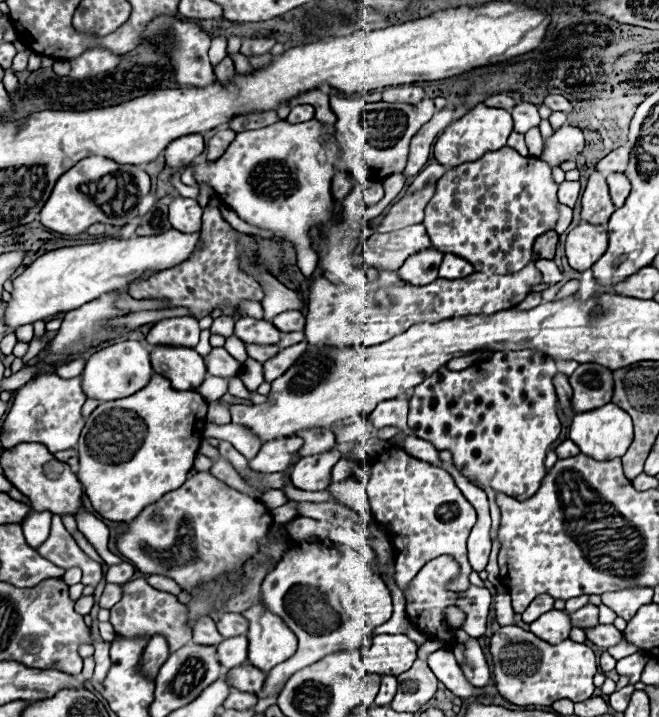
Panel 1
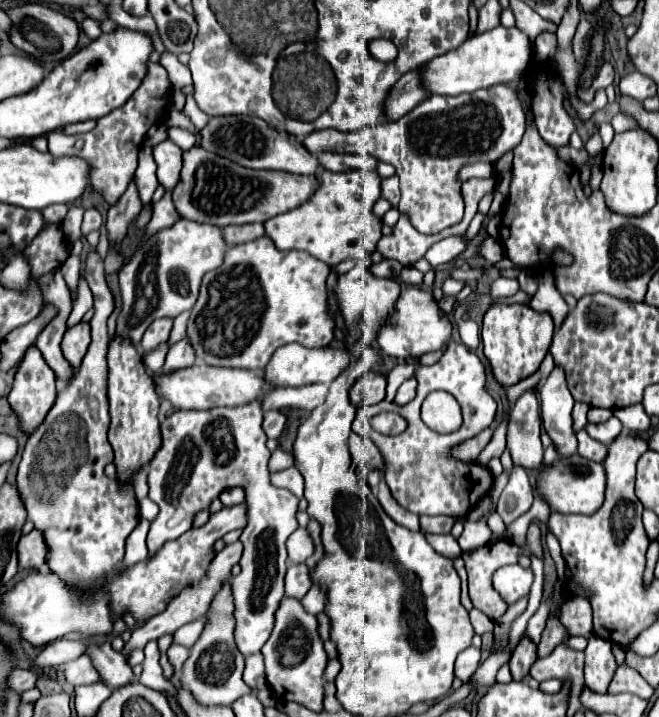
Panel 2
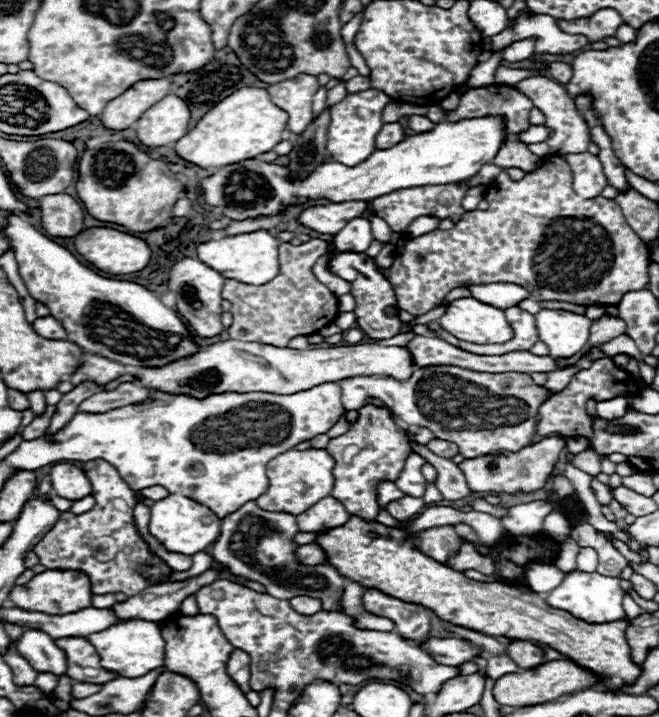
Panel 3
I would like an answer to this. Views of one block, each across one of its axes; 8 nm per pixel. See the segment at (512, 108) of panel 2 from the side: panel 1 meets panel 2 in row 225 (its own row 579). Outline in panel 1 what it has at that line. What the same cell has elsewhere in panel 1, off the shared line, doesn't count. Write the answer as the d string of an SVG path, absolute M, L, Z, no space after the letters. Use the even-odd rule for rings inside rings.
M438 556L434 560L430 560L418 574L416 580L412 580L406 588L406 614L410 624L414 624L418 630L422 630L422 634L426 634L426 638L436 640L442 644L444 650L452 650L454 646L454 638L450 632L450 626L446 622L446 608L454 606L458 602L458 594L448 590L446 586L460 574L460 564L452 558L452 556Z

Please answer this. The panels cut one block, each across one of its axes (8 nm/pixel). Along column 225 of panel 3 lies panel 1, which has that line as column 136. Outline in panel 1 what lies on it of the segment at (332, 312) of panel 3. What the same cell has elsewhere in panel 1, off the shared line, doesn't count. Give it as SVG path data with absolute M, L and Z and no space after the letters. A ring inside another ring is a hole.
M212 196L212 202L204 208L202 216L202 232L200 232L200 244L192 252L188 260L182 264L162 270L150 280L136 282L130 286L130 296L136 300L142 298L166 298L170 302L170 308L184 306L192 312L194 318L208 316L212 310L222 310L222 314L238 316L242 314L236 304L238 300L256 300L260 302L264 292L260 290L260 284L252 280L252 276L244 274L240 268L238 258L238 244L236 244L238 232L230 228L230 224L220 216L218 210L218 198ZM216 202L216 204L214 204Z

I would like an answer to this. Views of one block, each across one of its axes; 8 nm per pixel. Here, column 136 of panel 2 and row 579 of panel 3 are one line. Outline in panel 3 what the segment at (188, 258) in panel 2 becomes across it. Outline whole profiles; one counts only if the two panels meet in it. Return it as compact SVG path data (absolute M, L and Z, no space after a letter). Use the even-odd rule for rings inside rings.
M250 500L222 520L222 536L218 536L212 544L210 556L230 574L262 584L274 598L290 600L294 596L312 596L332 600L332 610L338 610L338 598L348 580L342 578L334 566L304 566L296 558L298 544L294 542L294 536L298 532L298 524L292 514L266 512Z

